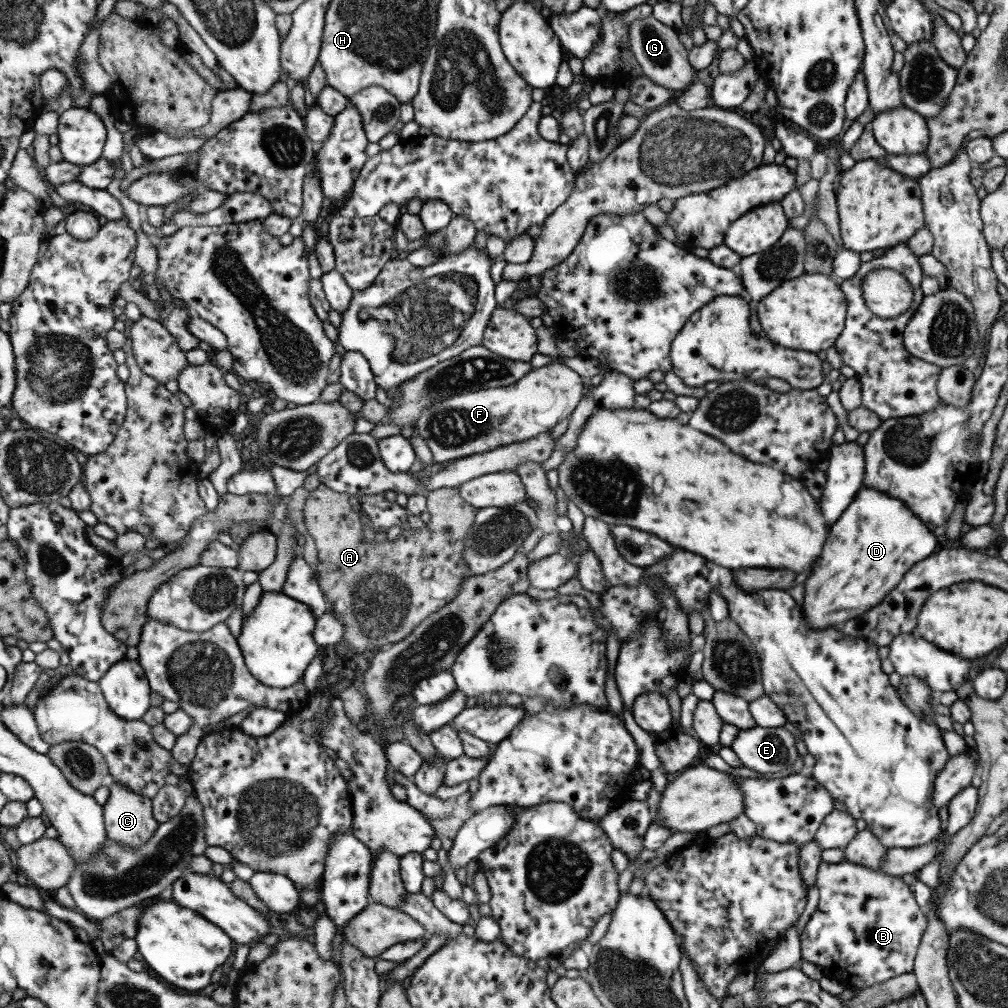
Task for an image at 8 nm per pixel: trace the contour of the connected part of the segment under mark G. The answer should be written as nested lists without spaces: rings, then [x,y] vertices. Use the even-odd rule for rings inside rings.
[[[653,16],[633,20],[628,26],[628,48],[632,52],[641,73],[652,83],[661,86],[670,92],[685,90],[696,80],[696,72],[689,65],[687,50],[677,39],[676,30],[661,24]]]

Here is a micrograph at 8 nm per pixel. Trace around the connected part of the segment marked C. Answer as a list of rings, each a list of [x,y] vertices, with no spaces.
[[[109,781],[111,796],[104,806],[108,836],[126,846],[138,848],[157,828],[152,815],[152,799],[139,796],[122,782]]]

